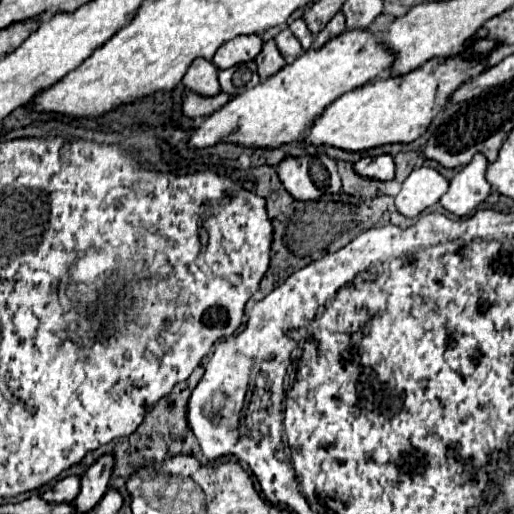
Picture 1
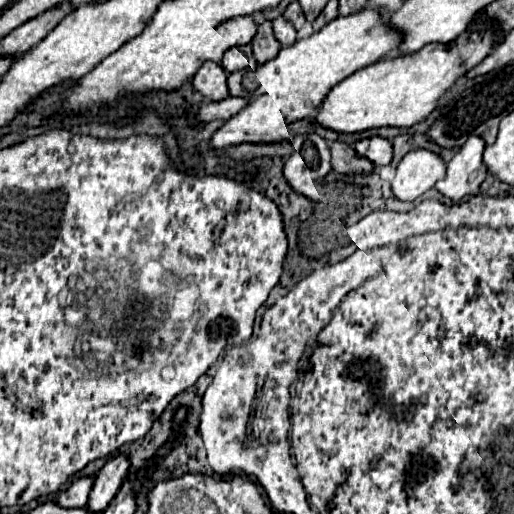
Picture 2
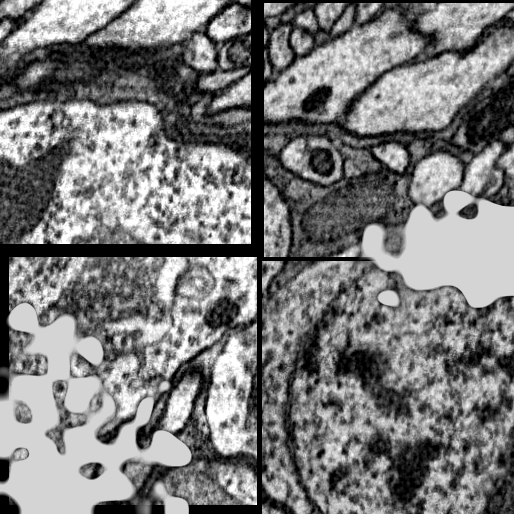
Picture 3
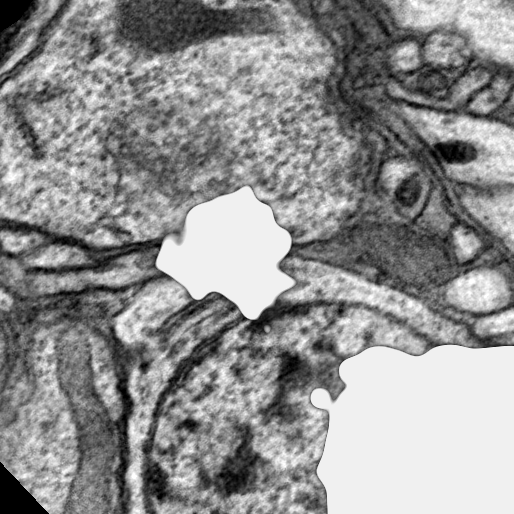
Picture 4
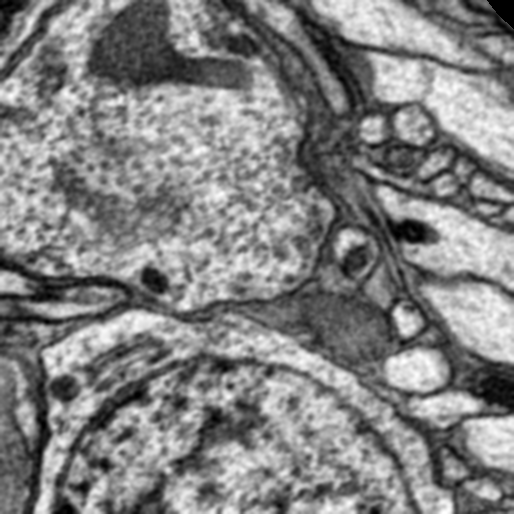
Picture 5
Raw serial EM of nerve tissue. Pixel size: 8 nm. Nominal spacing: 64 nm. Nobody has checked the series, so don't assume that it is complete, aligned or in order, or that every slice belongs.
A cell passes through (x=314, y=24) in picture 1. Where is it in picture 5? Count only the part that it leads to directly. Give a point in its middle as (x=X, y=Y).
(x=482, y=186)

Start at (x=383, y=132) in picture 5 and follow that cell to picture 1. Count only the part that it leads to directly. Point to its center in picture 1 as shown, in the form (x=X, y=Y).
(x=202, y=76)

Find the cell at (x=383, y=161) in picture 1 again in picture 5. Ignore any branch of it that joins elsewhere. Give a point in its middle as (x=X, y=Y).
(x=409, y=322)

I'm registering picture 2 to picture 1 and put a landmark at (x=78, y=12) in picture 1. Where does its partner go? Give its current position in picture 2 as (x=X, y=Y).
(x=85, y=22)

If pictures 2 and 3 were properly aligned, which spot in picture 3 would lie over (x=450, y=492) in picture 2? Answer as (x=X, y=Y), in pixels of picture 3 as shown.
(x=448, y=486)

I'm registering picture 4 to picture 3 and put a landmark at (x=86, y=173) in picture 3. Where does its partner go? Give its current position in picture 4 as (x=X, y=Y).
(x=233, y=56)

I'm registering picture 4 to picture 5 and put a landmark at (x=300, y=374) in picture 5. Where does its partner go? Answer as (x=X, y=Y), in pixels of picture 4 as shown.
(x=371, y=308)

